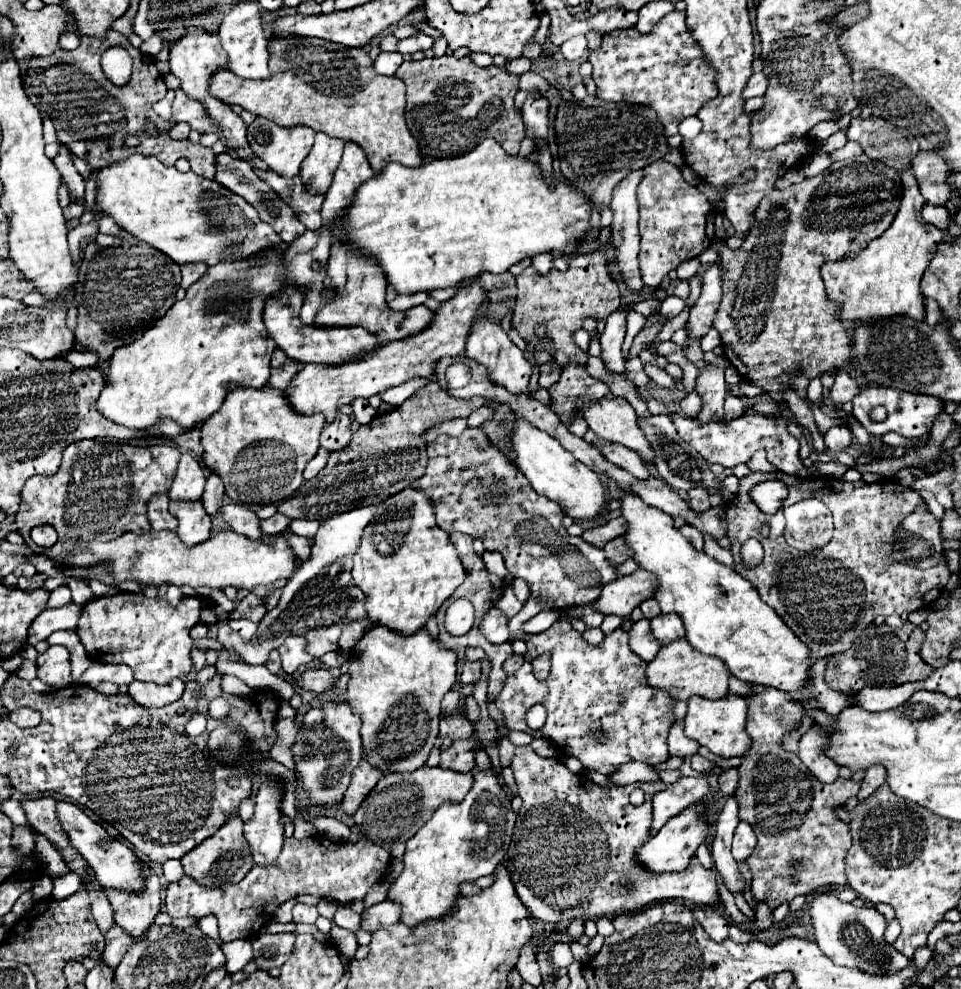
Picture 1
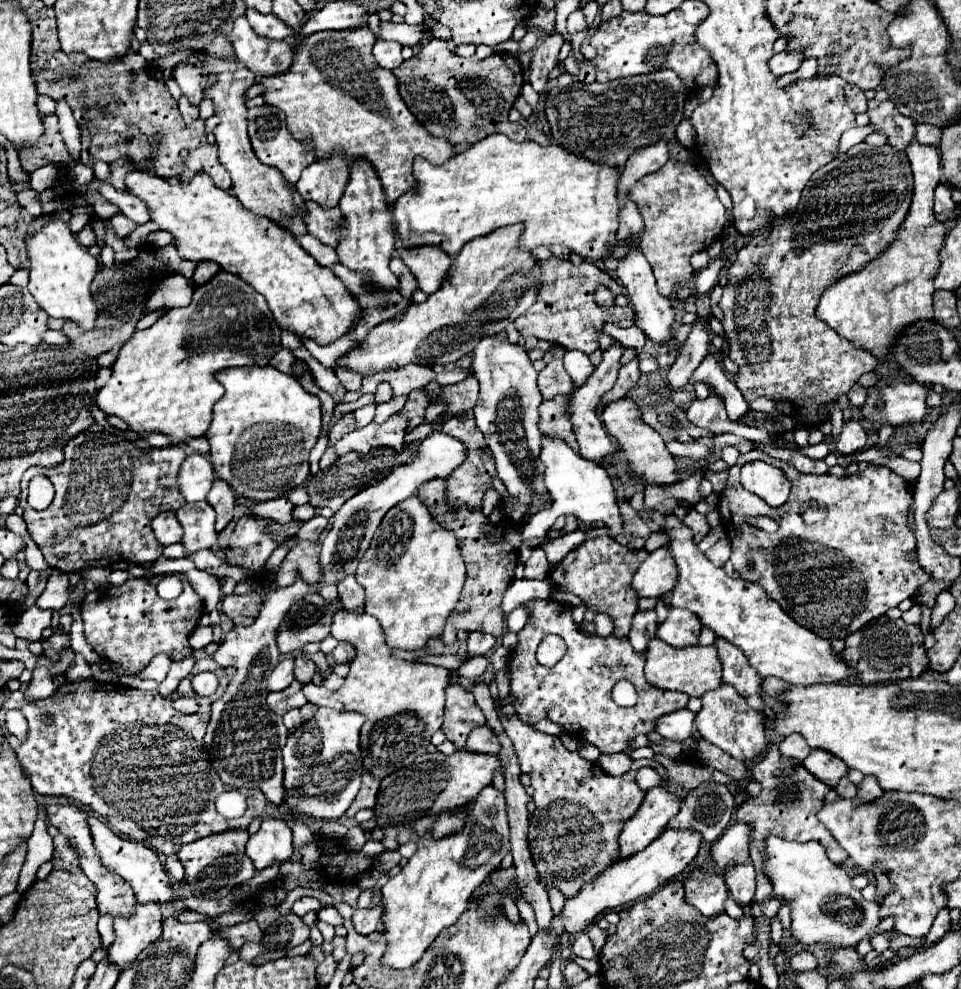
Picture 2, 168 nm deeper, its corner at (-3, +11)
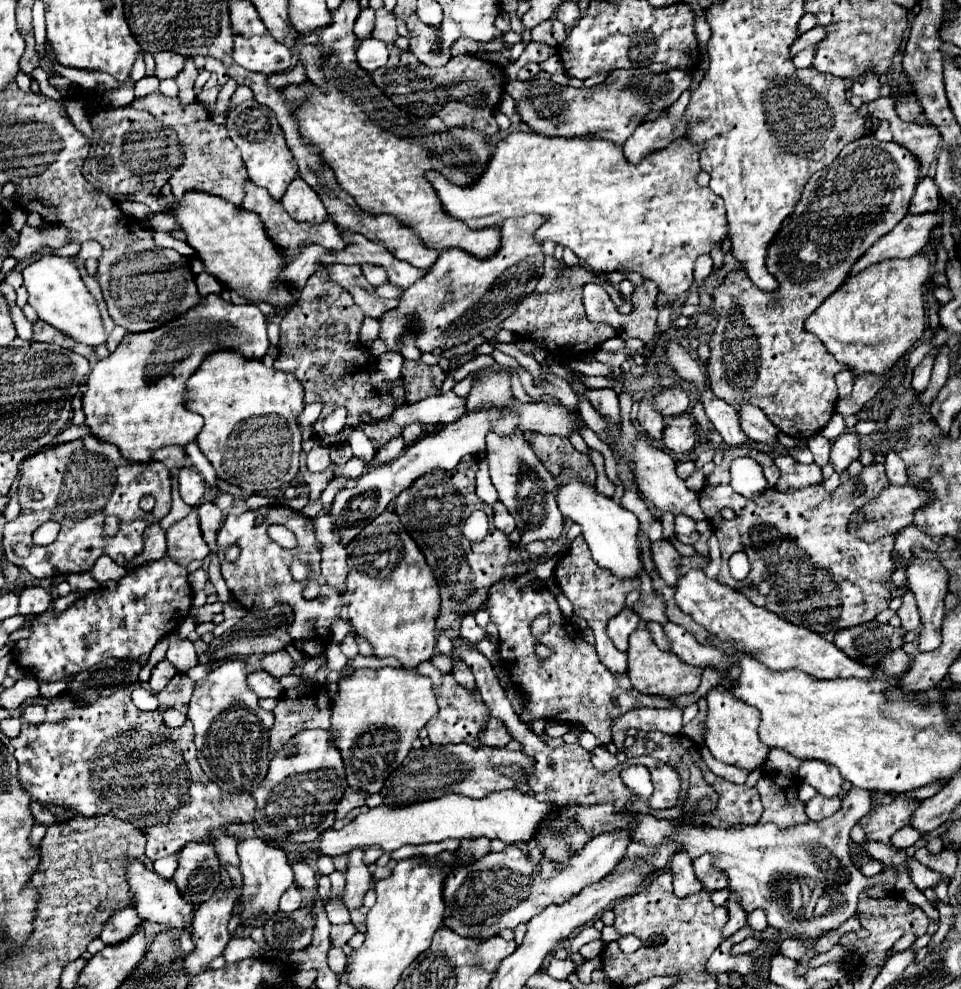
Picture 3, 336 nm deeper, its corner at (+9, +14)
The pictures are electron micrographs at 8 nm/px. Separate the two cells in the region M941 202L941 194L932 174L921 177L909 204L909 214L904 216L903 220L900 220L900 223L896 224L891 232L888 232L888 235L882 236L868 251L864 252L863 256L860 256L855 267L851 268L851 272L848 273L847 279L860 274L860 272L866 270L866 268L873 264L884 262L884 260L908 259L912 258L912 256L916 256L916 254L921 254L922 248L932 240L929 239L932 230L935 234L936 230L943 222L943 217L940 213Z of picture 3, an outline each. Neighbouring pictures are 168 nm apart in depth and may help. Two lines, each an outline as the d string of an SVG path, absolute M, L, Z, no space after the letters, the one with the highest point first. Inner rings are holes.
M932 174L921 177L909 204L910 214L926 214L940 212L941 194Z
M929 212L926 214L908 214L896 224L895 228L877 240L868 251L857 261L855 267L851 268L847 279L860 274L873 264L884 262L889 259L908 259L921 250L932 239L930 234L943 222L940 212Z

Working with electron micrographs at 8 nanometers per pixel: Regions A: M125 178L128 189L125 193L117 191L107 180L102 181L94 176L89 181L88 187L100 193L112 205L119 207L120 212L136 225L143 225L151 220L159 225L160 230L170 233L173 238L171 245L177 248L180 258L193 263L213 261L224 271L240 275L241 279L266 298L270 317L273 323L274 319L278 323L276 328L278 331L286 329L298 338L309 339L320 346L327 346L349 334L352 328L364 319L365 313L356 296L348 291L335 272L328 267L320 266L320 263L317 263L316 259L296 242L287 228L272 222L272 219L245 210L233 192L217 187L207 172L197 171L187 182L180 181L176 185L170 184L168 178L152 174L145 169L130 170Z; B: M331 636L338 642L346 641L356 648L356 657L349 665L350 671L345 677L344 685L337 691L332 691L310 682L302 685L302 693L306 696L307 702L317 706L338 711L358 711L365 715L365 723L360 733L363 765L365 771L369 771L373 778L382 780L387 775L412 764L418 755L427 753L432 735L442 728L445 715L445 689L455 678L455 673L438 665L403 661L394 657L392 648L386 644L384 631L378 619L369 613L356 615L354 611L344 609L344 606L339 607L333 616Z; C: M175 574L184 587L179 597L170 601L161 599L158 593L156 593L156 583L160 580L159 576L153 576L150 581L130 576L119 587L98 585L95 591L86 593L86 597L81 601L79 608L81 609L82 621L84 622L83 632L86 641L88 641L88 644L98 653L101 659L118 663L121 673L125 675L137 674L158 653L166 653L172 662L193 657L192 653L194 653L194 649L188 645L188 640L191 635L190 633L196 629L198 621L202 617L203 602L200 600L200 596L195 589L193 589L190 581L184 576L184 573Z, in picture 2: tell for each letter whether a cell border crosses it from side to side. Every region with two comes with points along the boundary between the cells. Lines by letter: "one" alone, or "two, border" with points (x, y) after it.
A: two, border (126, 192), (137, 196), (144, 203), (150, 219)
B: one
C: one

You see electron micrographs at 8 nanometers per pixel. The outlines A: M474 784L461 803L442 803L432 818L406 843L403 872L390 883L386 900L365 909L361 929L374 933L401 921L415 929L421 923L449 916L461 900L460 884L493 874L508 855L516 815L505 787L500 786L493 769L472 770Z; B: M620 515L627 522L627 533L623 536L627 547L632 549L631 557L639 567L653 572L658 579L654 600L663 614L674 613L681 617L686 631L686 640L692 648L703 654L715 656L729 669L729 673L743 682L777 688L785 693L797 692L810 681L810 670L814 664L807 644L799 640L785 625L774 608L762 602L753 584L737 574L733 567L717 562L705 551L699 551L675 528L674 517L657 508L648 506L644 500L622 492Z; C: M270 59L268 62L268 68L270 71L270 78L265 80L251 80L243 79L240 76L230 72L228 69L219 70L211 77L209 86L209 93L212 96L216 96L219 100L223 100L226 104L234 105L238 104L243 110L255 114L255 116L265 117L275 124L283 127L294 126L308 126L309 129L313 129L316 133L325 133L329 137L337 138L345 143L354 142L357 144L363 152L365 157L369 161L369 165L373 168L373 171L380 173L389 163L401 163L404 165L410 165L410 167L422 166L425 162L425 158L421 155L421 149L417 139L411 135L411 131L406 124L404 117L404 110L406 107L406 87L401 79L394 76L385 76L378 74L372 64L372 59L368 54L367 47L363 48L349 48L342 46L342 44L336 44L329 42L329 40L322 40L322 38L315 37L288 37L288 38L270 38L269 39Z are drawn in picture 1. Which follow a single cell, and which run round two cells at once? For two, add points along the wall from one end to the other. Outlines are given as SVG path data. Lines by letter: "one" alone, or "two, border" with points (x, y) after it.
A: two, border (386, 899), (394, 901), (400, 907), (400, 920)
B: one
C: one

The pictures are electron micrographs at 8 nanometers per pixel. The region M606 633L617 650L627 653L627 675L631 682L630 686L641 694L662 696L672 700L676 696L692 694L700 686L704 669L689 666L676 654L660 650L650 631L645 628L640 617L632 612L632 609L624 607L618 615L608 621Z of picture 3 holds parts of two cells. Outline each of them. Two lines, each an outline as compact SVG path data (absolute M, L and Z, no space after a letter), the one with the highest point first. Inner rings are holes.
M624 607L618 615L614 616L608 625L606 625L607 636L610 637L614 646L620 652L627 653L629 647L629 637L634 630L638 629L642 624L637 613L632 612L632 609Z
M644 624L639 625L629 637L627 675L631 682L630 686L641 694L662 696L671 700L676 696L692 694L700 686L703 672L704 669L700 667L689 666L682 662L676 654L660 650Z

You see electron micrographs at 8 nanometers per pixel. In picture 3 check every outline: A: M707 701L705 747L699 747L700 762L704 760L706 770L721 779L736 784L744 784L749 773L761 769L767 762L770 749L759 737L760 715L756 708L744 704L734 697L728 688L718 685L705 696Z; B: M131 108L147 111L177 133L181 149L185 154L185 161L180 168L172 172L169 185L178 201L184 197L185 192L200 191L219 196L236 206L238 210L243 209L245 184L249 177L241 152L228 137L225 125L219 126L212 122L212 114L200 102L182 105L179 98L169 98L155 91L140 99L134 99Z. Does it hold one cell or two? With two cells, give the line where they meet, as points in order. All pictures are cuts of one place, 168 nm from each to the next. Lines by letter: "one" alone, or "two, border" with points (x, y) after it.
A: two, border (706, 746), (719, 761), (736, 765), (749, 772)
B: one

